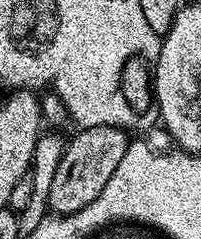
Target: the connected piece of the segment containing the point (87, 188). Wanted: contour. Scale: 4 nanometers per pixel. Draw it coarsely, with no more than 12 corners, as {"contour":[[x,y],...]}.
{"contour":[[122,126],[82,128],[64,145],[47,201],[81,212],[129,145]]}

